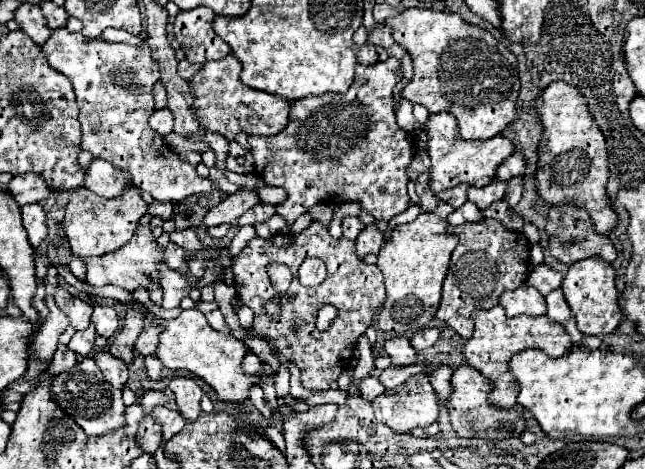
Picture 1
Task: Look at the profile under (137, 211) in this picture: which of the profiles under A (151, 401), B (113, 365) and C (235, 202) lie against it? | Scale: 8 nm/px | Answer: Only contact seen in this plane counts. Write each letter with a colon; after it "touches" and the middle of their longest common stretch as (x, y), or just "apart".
A: apart
B: apart
C: apart

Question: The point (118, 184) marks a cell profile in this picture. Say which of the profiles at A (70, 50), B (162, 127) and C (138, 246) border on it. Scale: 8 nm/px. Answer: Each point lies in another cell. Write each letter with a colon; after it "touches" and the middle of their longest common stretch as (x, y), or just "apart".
A: touches (118, 167)
B: apart
C: apart

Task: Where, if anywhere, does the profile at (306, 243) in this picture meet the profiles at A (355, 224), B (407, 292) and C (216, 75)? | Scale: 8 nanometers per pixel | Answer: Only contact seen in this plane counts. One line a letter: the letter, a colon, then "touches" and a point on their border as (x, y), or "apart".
A: touches (348, 238)
B: touches (384, 286)
C: apart

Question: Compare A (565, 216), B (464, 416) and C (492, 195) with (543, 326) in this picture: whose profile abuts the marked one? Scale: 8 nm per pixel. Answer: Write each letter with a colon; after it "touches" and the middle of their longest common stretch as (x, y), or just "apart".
A: apart
B: touches (490, 390)
C: apart

